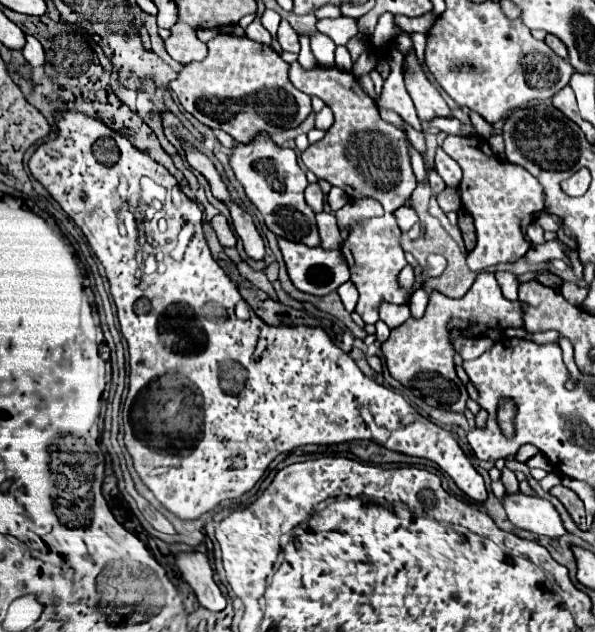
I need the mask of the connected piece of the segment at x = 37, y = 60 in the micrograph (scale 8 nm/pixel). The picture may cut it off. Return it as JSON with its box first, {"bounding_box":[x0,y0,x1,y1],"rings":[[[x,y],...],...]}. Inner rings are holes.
{"bounding_box":[22,36,46,66],"rings":[[[26,36],[26,46],[22,48],[22,54],[30,66],[44,66],[46,64],[46,52],[34,36]]]}

